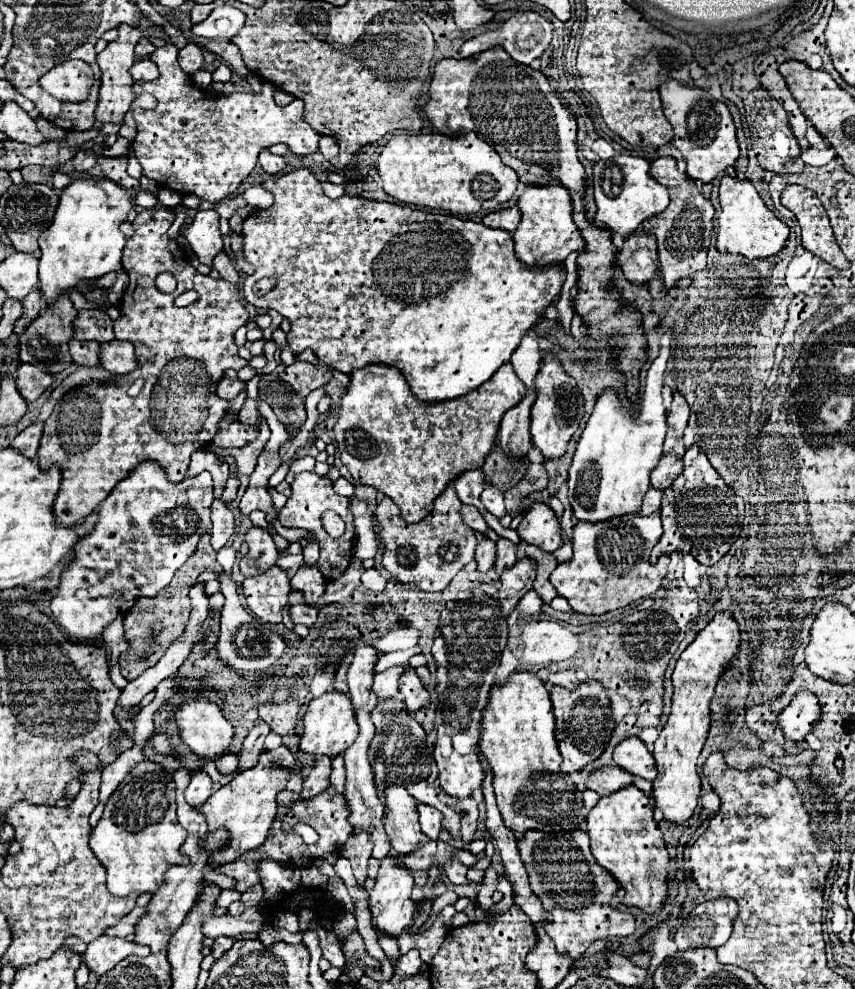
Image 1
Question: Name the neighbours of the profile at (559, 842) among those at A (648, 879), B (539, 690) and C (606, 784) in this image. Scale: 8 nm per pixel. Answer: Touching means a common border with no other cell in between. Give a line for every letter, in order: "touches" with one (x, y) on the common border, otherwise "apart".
A: touches (600, 864)
B: touches (555, 832)
C: apart

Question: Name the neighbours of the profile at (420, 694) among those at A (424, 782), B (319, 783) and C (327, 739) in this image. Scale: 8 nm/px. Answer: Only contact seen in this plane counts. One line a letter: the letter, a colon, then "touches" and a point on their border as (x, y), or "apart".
A: touches (405, 703)
B: apart
C: apart

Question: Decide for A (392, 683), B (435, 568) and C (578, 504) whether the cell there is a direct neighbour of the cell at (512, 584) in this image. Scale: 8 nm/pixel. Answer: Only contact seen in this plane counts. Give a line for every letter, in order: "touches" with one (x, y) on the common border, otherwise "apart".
A: apart
B: apart
C: apart

